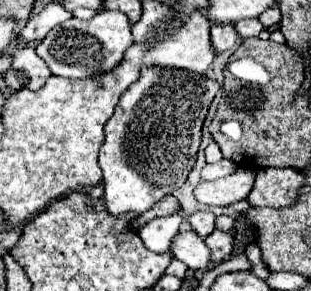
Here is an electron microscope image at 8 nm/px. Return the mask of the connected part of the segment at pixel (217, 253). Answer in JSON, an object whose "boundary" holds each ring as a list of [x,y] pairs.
{"boundary":[[[213,230],[213,234],[209,234],[205,238],[205,244],[211,250],[211,262],[221,262],[221,260],[225,260],[227,256],[233,254],[233,246],[235,246],[233,236],[235,236],[233,232]]]}

